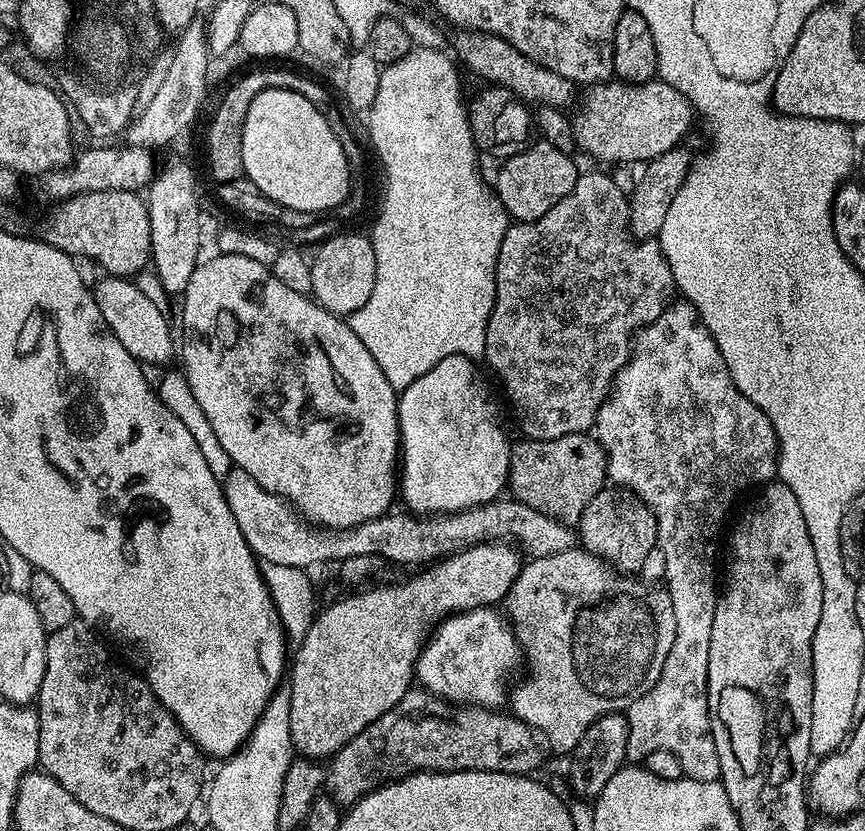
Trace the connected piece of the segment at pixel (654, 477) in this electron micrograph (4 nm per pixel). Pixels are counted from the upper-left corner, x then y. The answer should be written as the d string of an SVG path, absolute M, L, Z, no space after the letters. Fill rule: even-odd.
M687 302L669 303L664 313L653 324L647 324L634 336L634 347L631 356L624 369L616 376L616 383L612 385L611 393L600 413L596 415L594 425L595 439L604 447L604 453L608 459L608 480L613 485L621 488L629 488L635 496L643 502L654 514L656 519L656 547L658 556L664 559L663 583L668 589L670 598L674 602L674 618L676 619L676 637L670 654L666 654L666 666L662 666L662 674L658 682L647 692L642 694L626 710L628 717L628 741L626 742L626 757L632 762L642 762L654 750L670 750L670 754L678 754L678 762L682 762L682 770L685 777L700 779L702 782L719 781L720 763L718 762L718 750L714 746L714 734L710 726L710 714L708 713L708 671L710 670L710 630L714 630L714 610L718 599L718 580L716 584L716 539L720 536L720 527L736 500L736 492L744 492L747 488L753 490L775 481L778 476L778 445L776 443L776 431L758 406L734 386L730 378L730 370L726 370L726 362L722 362L722 354L710 334L710 330L700 321L694 305Z

